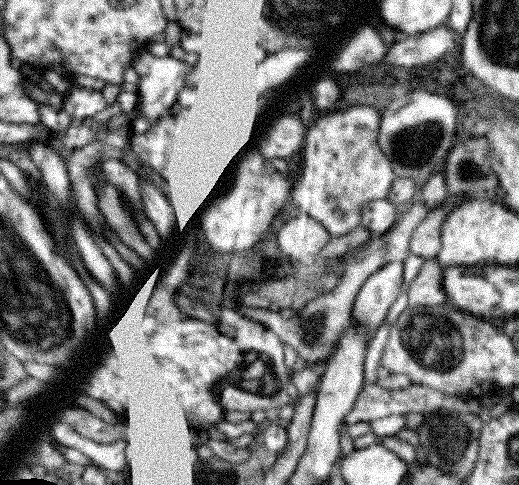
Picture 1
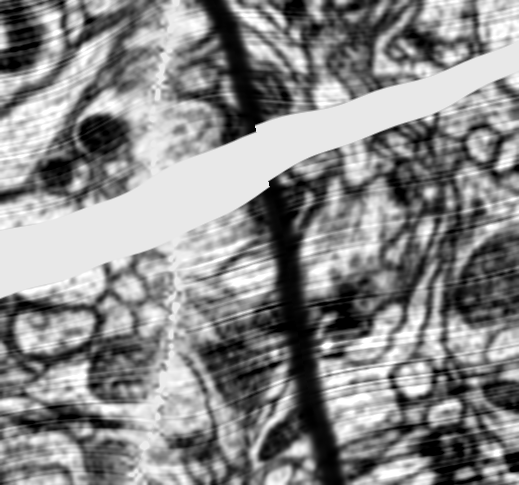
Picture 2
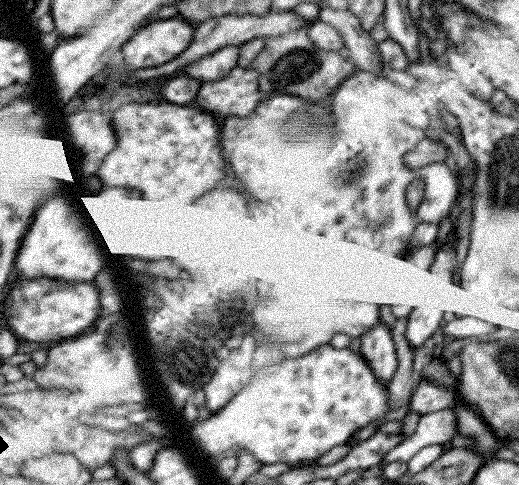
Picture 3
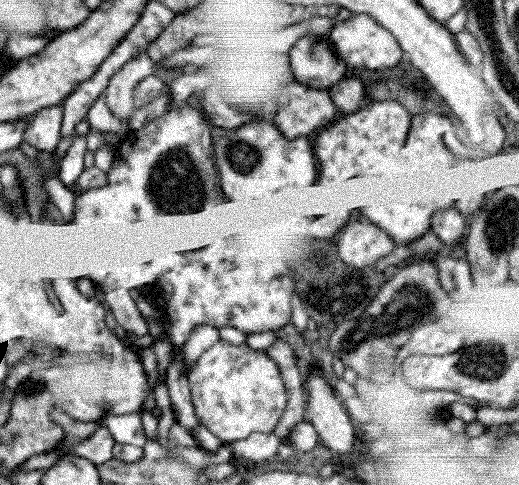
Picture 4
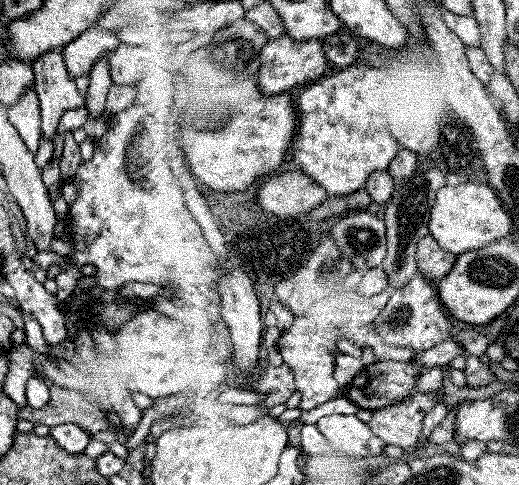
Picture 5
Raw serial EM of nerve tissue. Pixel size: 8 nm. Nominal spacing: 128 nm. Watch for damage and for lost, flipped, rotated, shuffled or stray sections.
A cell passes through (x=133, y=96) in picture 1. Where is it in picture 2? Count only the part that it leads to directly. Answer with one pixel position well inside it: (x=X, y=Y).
(x=492, y=108)

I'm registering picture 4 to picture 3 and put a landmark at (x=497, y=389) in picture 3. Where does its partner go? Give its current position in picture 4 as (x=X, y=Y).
(x=65, y=401)

